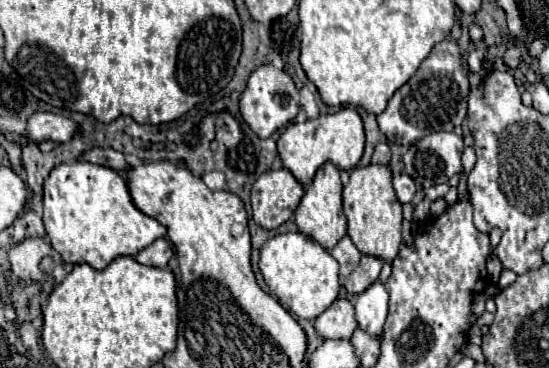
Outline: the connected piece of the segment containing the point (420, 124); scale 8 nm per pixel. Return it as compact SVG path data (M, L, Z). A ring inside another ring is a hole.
M446 39L432 49L430 57L424 59L416 75L400 91L394 93L394 97L388 101L386 111L380 113L376 119L380 131L388 137L390 143L412 145L416 139L422 139L428 133L454 131L454 127L464 121L466 109L468 109L468 75L460 61L458 43Z

